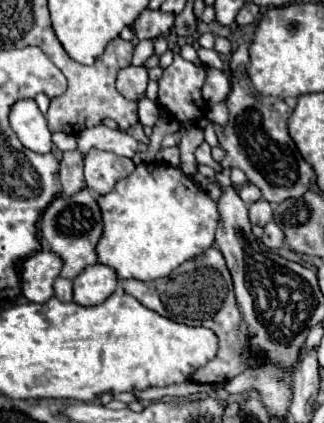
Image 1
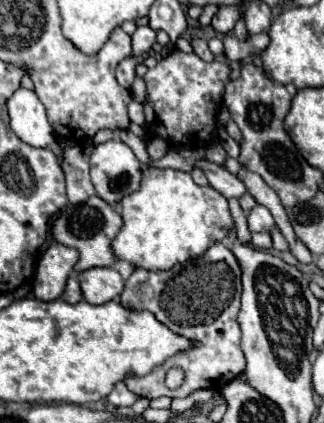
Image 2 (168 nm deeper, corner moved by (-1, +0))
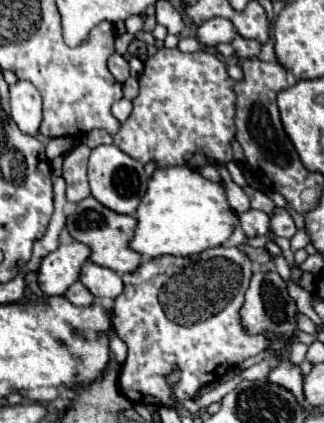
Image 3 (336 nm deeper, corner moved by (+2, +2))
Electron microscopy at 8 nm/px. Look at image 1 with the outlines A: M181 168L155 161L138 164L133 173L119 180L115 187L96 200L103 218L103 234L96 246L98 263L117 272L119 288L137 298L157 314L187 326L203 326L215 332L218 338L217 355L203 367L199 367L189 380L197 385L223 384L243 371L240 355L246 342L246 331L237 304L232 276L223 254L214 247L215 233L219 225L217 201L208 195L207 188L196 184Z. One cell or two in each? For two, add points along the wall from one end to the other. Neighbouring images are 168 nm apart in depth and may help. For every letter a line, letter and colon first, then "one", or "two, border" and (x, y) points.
A: two, border (213, 245), (195, 257), (186, 259), (162, 278), (150, 280), (127, 278), (119, 281)

